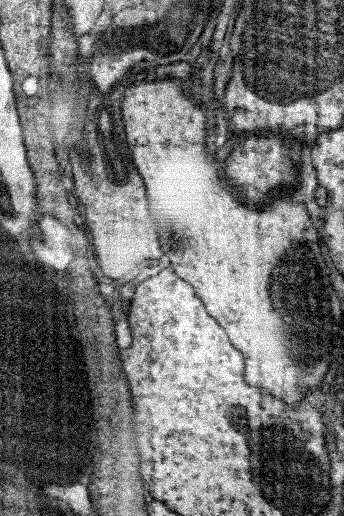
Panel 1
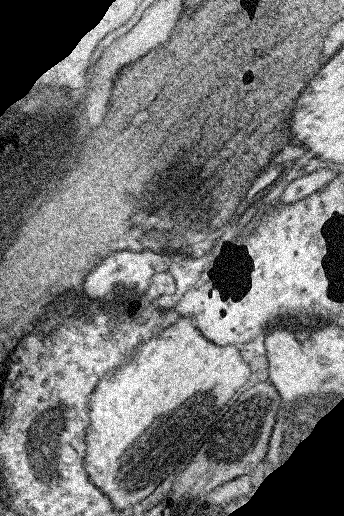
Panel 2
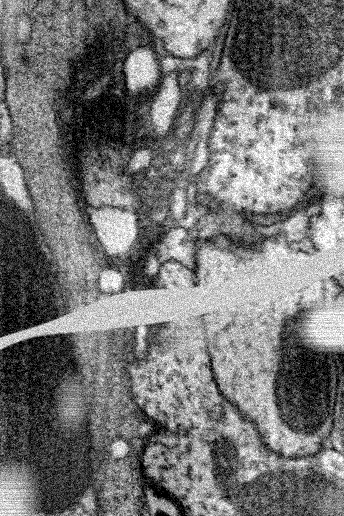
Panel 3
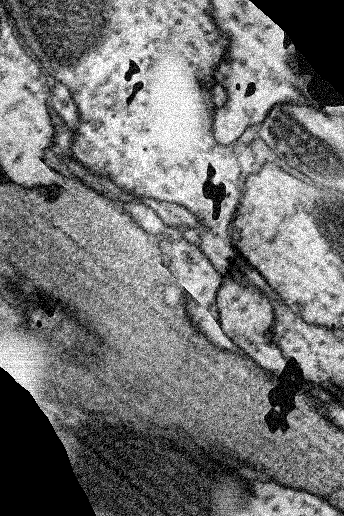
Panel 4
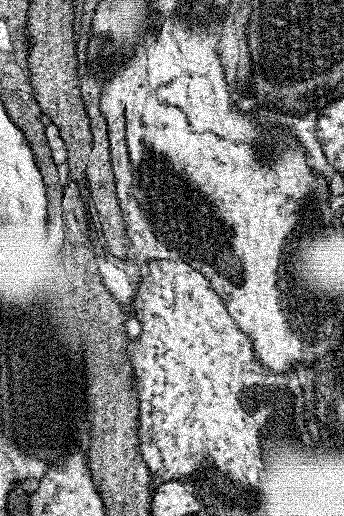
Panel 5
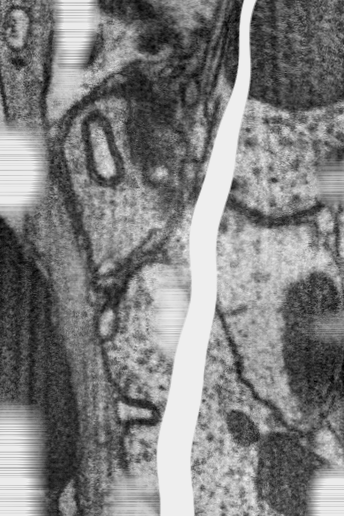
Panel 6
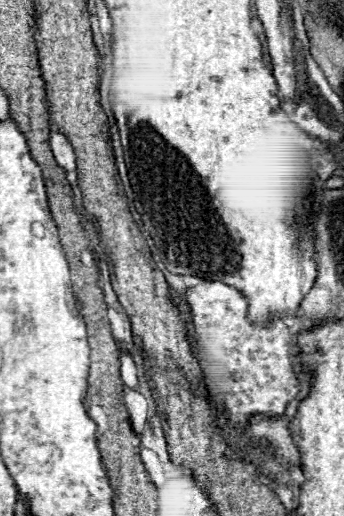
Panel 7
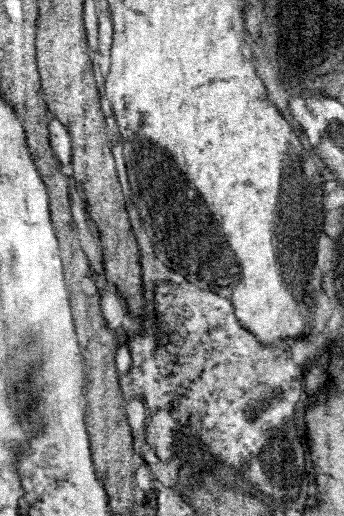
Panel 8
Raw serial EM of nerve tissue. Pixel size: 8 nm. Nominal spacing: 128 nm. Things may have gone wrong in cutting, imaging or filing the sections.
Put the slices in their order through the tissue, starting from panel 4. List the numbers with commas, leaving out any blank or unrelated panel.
4, 2, 3, 6, 1, 5, 8, 7

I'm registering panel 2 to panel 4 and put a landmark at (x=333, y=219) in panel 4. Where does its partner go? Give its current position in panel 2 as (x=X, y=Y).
(x=176, y=433)

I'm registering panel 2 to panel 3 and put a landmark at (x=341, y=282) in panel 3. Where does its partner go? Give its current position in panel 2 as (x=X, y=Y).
(x=272, y=390)

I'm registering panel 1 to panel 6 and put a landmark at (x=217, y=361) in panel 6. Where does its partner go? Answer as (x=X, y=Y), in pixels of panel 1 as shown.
(x=205, y=359)

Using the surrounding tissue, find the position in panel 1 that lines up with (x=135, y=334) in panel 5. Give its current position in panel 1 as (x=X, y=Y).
(x=122, y=353)

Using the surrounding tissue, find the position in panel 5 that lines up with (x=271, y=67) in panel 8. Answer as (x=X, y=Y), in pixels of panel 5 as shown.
(x=273, y=58)

